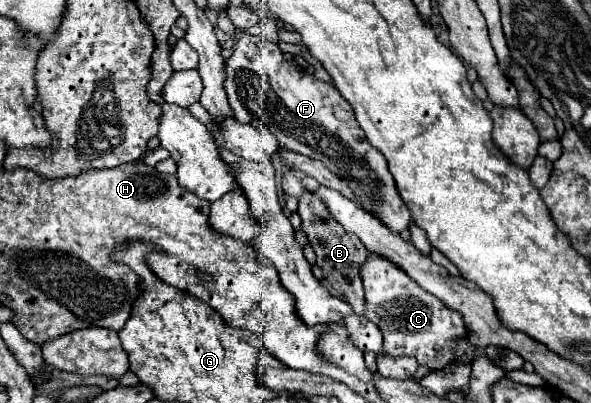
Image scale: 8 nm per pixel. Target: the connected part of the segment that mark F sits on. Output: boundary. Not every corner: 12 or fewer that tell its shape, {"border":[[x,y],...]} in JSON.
{"border":[[238,33],[234,117],[318,159],[398,235],[412,223],[384,155],[336,87]]}

